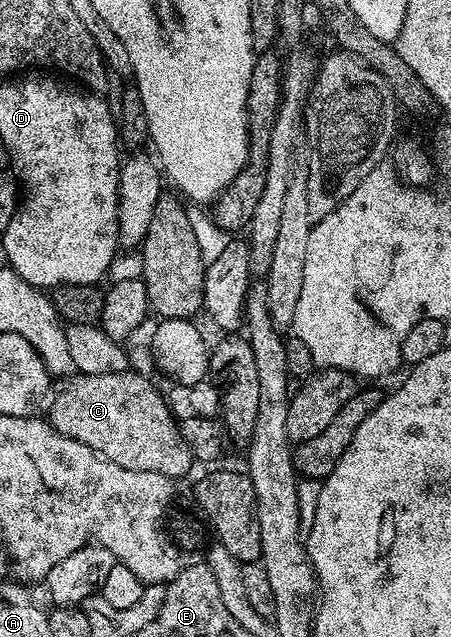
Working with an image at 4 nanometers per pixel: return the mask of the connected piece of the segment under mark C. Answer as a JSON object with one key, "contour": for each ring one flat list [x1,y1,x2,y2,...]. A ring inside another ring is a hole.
{"contour":[[132,370,109,375,70,374,60,380,61,388,49,407,47,422,61,435,87,445,123,469,159,473,177,481,189,469,191,454,181,439,178,420,166,396,160,395]]}

